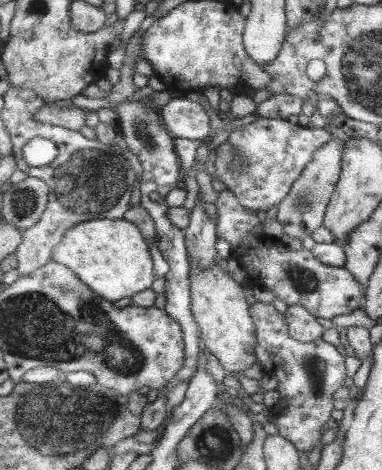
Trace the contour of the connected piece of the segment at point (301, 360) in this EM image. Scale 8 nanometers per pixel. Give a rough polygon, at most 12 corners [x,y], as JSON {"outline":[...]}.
{"outline":[[255,301],[257,363],[277,381],[273,424],[297,452],[320,443],[344,359],[299,343]]}

